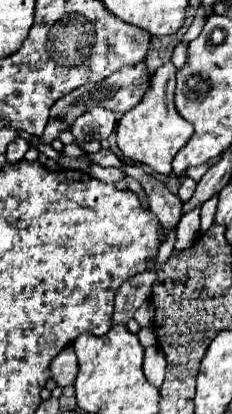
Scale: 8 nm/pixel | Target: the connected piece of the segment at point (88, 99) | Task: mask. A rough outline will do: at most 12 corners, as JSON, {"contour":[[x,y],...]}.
{"contour":[[146,63],[74,89],[50,117],[72,125],[88,107],[120,115],[150,87]]}

